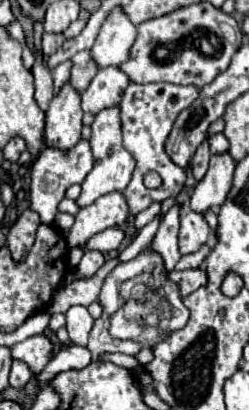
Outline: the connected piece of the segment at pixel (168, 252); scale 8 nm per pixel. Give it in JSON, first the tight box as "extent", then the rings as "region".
{"extent":[149,205,181,271],"region":[[[173,205],[169,209],[169,213],[161,219],[159,231],[149,245],[151,249],[155,249],[157,253],[163,255],[167,271],[173,271],[175,263],[181,257],[181,253],[177,249],[177,233],[179,233],[179,205]]]}

